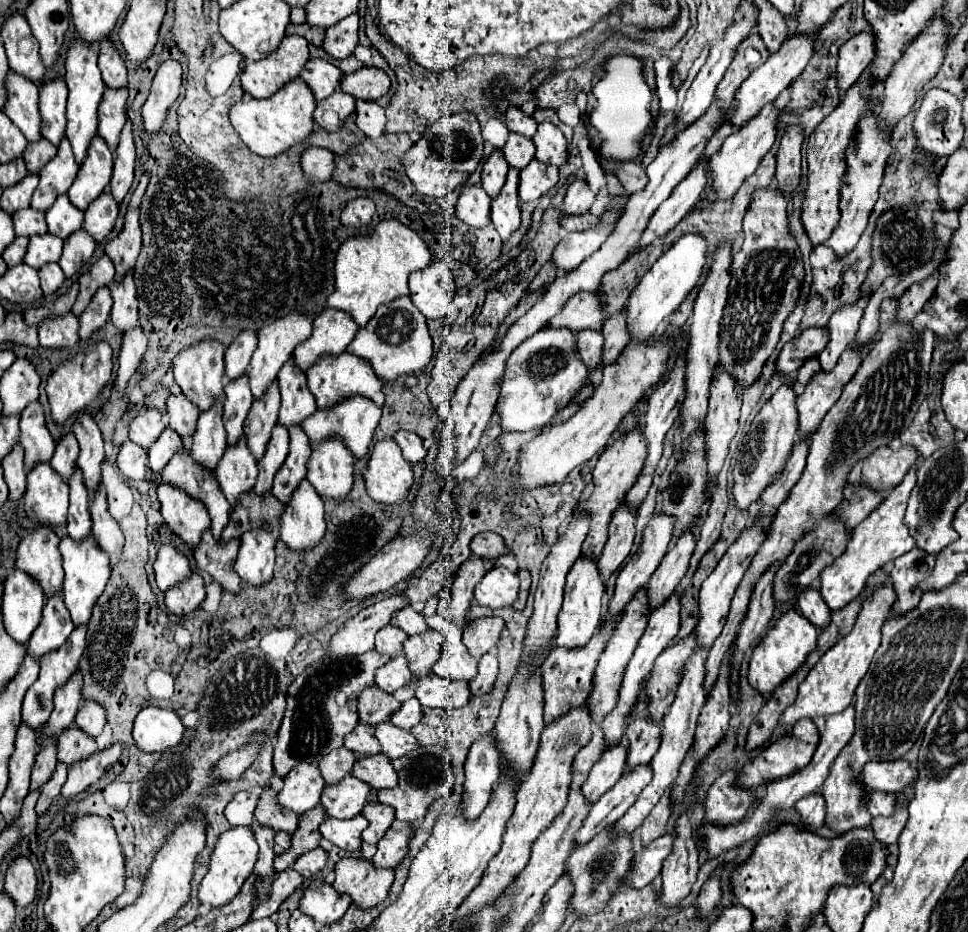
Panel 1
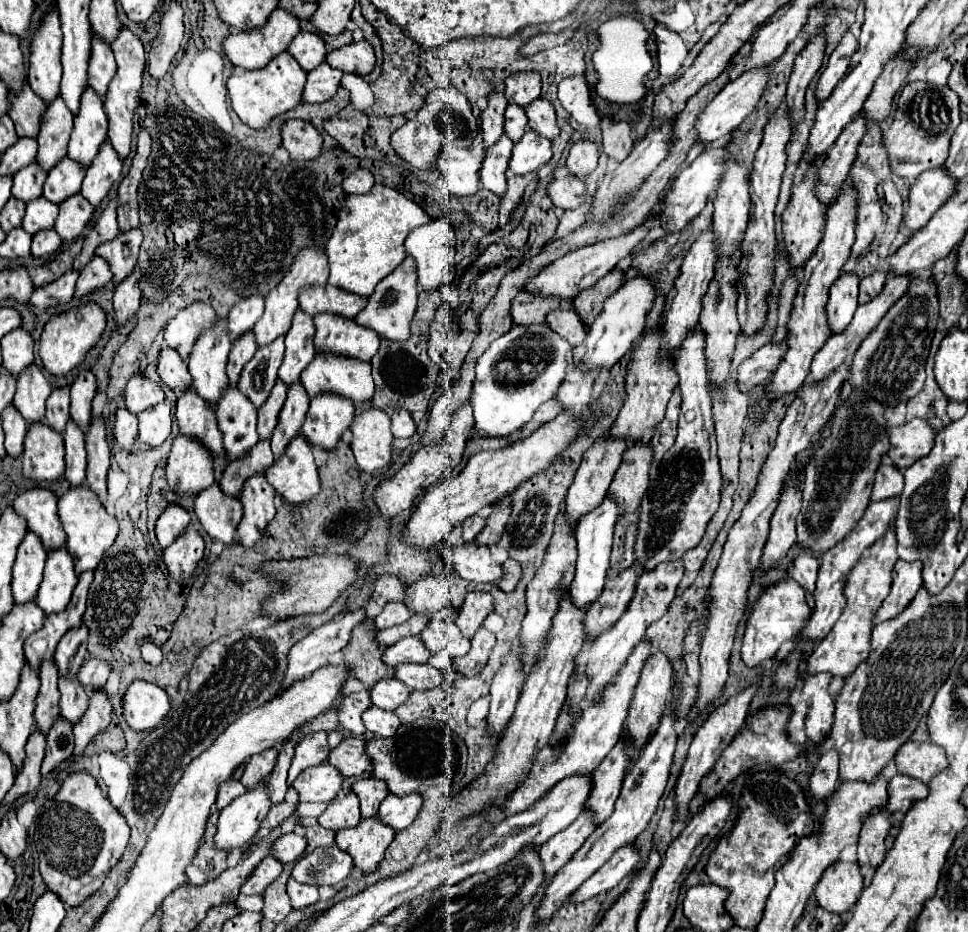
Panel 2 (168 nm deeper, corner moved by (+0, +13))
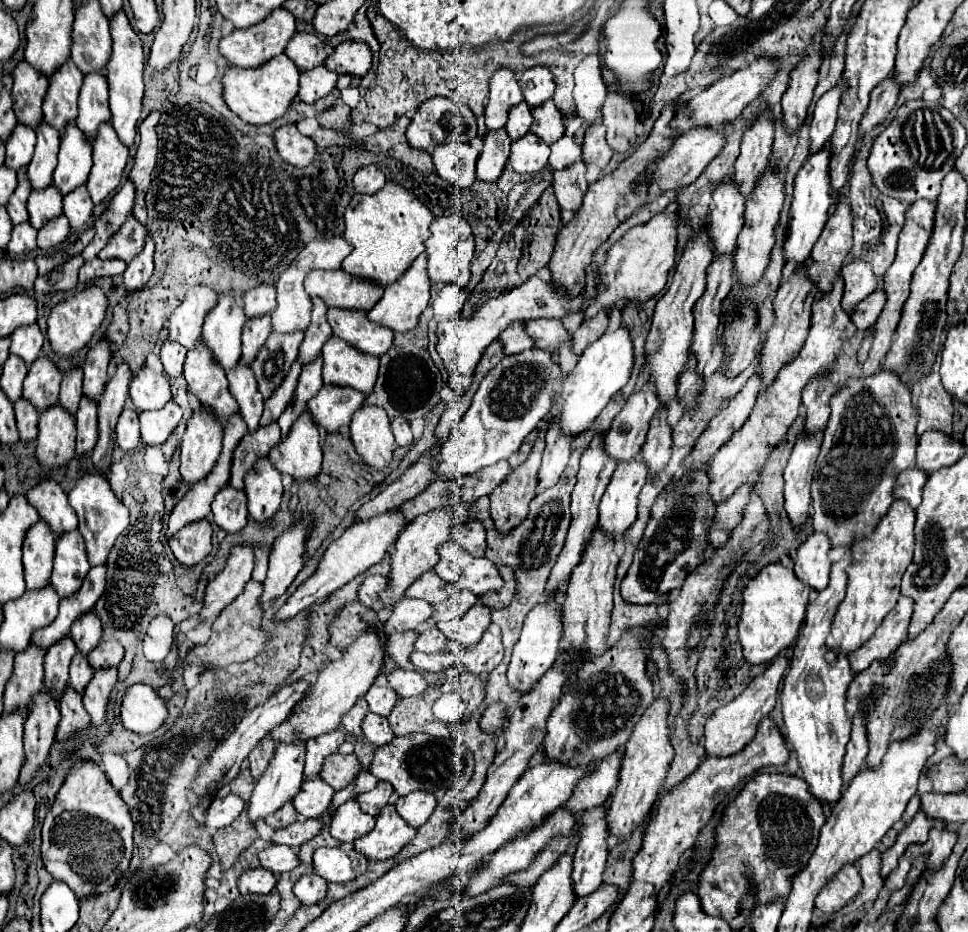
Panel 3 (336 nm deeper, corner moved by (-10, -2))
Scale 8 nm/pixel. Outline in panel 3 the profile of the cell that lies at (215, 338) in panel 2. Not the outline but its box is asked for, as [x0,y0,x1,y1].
[203,294,245,374]

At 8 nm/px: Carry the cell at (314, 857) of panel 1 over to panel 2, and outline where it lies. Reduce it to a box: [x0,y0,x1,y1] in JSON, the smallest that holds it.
[271,833,307,863]

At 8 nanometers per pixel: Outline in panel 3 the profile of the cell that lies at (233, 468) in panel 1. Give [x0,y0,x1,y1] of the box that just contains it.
[227,366,263,432]

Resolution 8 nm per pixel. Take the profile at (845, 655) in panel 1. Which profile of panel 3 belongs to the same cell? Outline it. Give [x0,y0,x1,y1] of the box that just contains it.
[831,500,915,656]

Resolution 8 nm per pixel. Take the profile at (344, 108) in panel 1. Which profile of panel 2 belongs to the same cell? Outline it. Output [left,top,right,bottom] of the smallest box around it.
[303,63,341,103]

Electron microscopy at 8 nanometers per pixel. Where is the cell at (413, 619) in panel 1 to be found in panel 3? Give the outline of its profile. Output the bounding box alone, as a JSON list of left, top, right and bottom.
[359,576,389,612]

